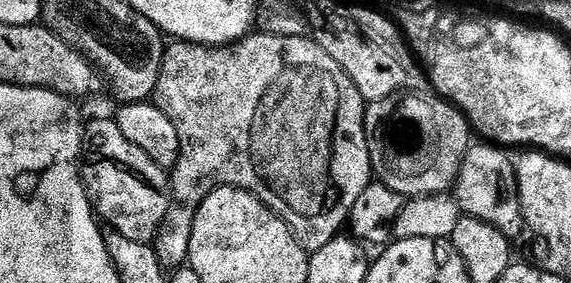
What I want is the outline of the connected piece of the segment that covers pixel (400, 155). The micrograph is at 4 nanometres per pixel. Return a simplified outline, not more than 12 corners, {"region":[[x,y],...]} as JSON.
{"region":[[412,89],[367,103],[374,178],[404,197],[456,184],[458,107]]}

